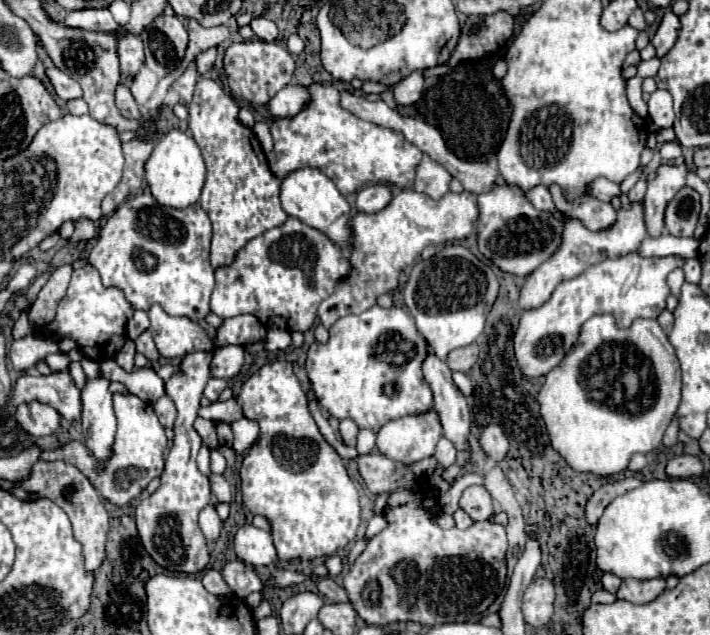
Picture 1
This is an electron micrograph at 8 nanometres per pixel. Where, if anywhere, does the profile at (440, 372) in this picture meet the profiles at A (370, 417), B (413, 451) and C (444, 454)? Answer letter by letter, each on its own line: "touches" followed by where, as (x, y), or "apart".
A: touches (425, 380)
B: touches (440, 420)
C: touches (450, 441)

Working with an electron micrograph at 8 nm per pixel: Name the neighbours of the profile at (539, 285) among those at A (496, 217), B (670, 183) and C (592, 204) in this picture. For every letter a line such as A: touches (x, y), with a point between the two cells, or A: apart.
A: touches (554, 251)
B: touches (643, 219)
C: touches (593, 230)

